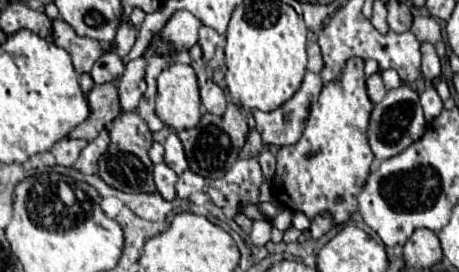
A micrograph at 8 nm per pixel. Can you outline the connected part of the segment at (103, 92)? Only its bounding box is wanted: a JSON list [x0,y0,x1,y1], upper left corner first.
[69,82,121,140]

